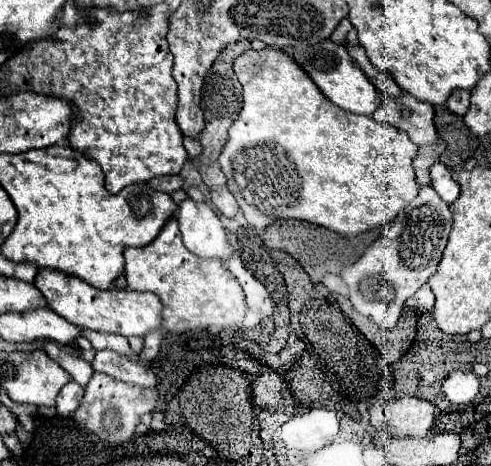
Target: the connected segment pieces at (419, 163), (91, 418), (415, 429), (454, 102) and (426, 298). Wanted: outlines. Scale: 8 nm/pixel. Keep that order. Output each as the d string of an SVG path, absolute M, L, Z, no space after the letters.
M437 141L433 145L425 145L425 147L419 147L415 159L413 159L413 169L415 169L415 175L417 175L417 183L419 185L429 185L431 183L431 177L429 177L429 167L439 161L439 155L443 153L445 149L445 143L443 141Z
M95 373L87 385L87 391L85 391L85 397L83 397L79 409L73 415L73 421L79 427L95 433L105 443L115 443L115 445L125 443L135 435L135 427L139 425L139 419L145 413L155 411L157 399L159 399L157 387L145 389L145 387L139 387L133 383L117 381L103 373Z
M403 397L391 401L383 411L377 405L369 409L371 423L377 429L397 437L427 437L435 423L435 407L419 397Z
M455 89L447 101L447 109L455 115L465 115L469 109L469 97L471 93L467 89Z
M423 285L411 299L407 299L407 307L417 309L417 311L431 311L435 303L435 297L429 289L429 285Z

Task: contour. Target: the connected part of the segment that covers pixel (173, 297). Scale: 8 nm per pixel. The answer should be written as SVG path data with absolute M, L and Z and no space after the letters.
M171 219L161 233L157 235L157 239L145 247L127 247L125 249L125 277L127 277L127 285L135 291L153 291L155 295L159 295L161 303L163 303L163 321L159 331L147 333L145 335L145 353L141 355L141 361L149 361L149 351L157 351L159 343L161 343L161 335L167 333L183 333L183 331L193 331L193 329L207 329L211 325L217 327L233 327L237 323L243 321L245 317L245 295L241 285L235 281L235 277L223 267L221 261L217 259L201 259L195 257L193 253L189 253L179 237L179 227L177 221Z

